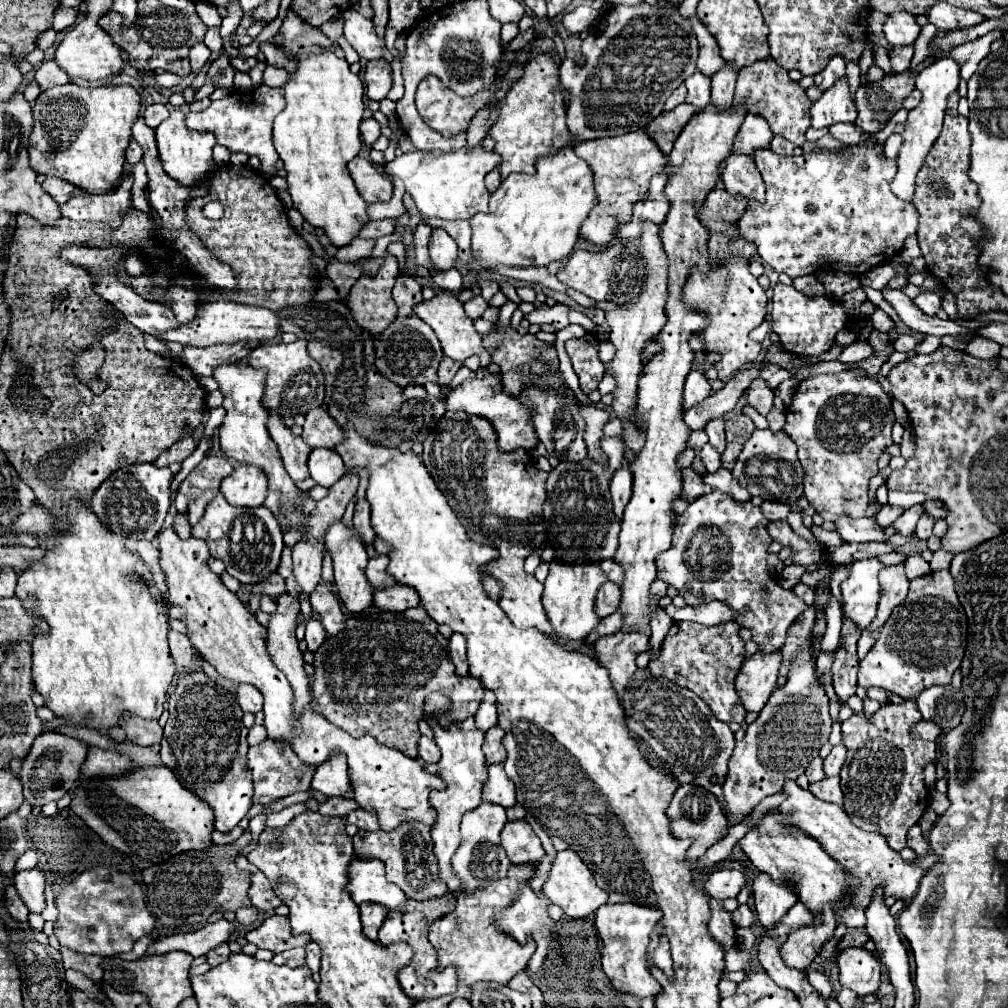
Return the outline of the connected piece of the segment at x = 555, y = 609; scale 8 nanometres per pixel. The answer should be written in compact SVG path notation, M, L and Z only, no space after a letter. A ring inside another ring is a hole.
M551 562L551 570L543 590L543 608L557 638L569 642L583 642L597 628L599 616L595 614L593 604L595 604L595 594L605 580L607 578L597 564L563 566Z

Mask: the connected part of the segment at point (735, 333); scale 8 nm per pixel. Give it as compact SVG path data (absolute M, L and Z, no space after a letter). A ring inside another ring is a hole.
M729 256L719 264L711 264L707 274L703 274L697 266L691 268L691 274L683 286L681 300L687 308L703 312L709 320L709 326L695 336L705 340L705 352L719 354L719 362L715 362L717 378L729 380L735 372L743 370L747 364L755 362L761 354L761 344L749 340L749 332L757 328L767 314L767 296L757 278L749 272L749 260L743 256ZM705 280L723 280L723 290L713 290Z

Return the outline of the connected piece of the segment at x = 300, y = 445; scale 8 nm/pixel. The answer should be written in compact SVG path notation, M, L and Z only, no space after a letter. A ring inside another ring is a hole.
M269 412L269 436L273 438L273 442L279 448L283 466L287 470L287 474L299 482L309 478L309 470L307 470L307 456L311 452L311 448L301 440L301 436L293 436L291 430L283 424L283 420L277 416L277 412Z

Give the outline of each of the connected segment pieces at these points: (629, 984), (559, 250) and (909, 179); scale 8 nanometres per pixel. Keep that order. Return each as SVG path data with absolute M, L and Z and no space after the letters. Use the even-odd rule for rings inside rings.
M603 904L595 912L595 926L597 926L599 938L603 940L603 950L601 950L603 970L617 992L635 996L635 998L657 996L661 992L661 984L651 976L651 970L649 970L651 963L662 969L667 976L674 975L670 945L666 936L661 936L653 958L649 960L647 956L651 932L657 928L662 916L659 910L637 906L637 904Z
M563 148L557 156L553 158L541 158L535 164L537 174L527 176L527 174L509 174L501 186L491 194L489 200L489 212L479 212L475 214L469 224L473 228L473 238L471 238L471 254L473 260L469 262L469 270L473 272L495 272L497 266L515 266L515 268L529 268L529 266L547 266L553 260L563 260L567 258L575 242L579 240L579 228L587 214L593 210L597 204L597 196L593 190L593 172L591 168L575 156L573 148Z
M941 58L935 64L931 64L929 68L925 68L925 72L921 72L921 76L917 76L915 88L921 90L923 98L921 98L921 102L919 102L917 108L909 110L909 118L907 118L907 124L905 124L905 130L903 130L903 146L901 146L901 152L897 156L899 170L897 170L895 180L891 182L893 194L899 196L901 200L907 200L909 202L913 198L913 192L915 192L915 176L917 176L919 168L923 166L929 148L933 146L933 142L937 140L937 136L941 132L947 98L959 86L959 80L961 80L959 78L959 68L961 66L959 66L957 60L953 60L953 58Z

